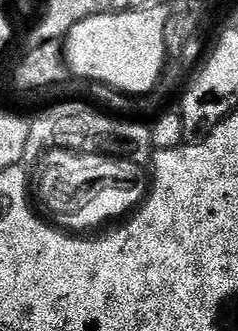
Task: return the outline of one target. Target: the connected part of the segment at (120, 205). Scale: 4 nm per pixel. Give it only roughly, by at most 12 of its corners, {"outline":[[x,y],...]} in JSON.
{"outline":[[100,152],[49,153],[43,213],[88,232],[143,203],[134,163]]}

